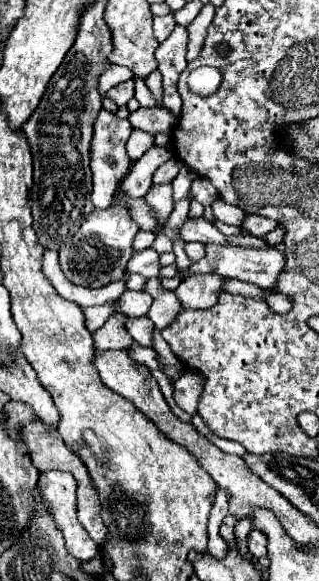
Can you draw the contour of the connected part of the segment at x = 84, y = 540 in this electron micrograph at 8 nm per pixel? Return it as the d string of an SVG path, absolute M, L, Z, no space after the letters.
M48 471L48 473L40 475L36 487L40 491L42 501L48 507L50 517L54 519L56 527L62 531L62 535L66 539L66 549L70 551L70 555L80 559L80 561L94 559L100 553L100 547L98 547L98 543L94 543L90 539L90 535L86 535L86 529L80 525L80 521L76 517L76 481L74 481L74 477L70 473L64 473L64 471Z

